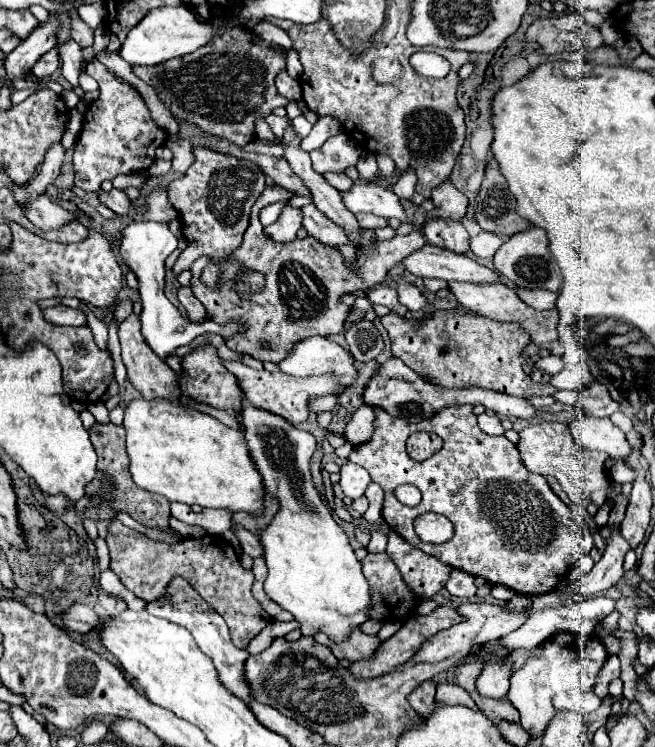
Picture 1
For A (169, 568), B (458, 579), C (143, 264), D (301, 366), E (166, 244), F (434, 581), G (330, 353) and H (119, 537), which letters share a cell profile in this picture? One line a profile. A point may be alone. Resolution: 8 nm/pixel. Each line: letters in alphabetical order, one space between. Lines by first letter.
A H
B
C E
D G
F

